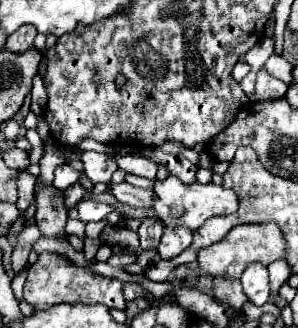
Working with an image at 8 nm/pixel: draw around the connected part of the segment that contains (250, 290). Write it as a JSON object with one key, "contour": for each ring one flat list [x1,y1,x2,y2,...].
{"contour":[[250,264,246,272,242,272,242,286,244,294,250,298,252,304,264,306,270,296,270,282,268,282,268,268,262,264]]}

